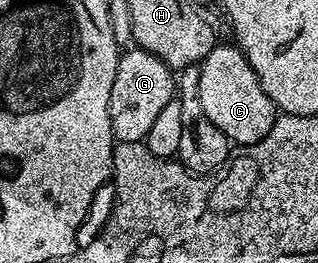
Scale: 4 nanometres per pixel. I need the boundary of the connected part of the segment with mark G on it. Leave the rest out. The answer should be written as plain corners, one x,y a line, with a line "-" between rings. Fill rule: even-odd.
131,47
120,56
117,75
113,75
113,91
109,91
109,119
111,134
116,142
146,142
149,127
157,119
165,103
176,100
176,74
157,55
138,47
-
128,52
128,53
127,53

